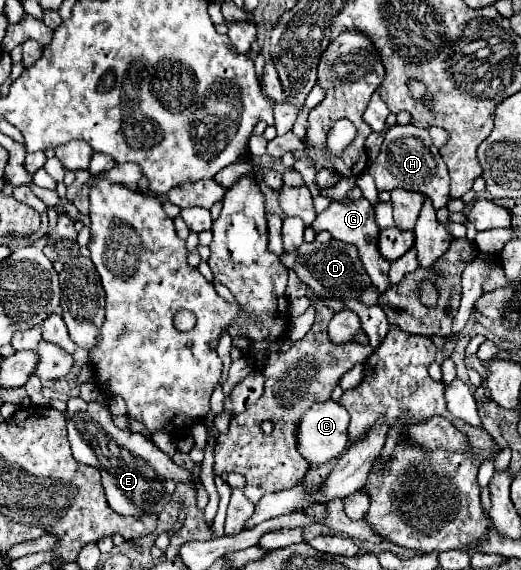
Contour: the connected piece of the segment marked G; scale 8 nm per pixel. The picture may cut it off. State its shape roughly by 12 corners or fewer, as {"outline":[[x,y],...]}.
{"outline":[[368,199],[330,203],[312,229],[358,245],[380,293],[390,263],[378,255],[378,227]]}

